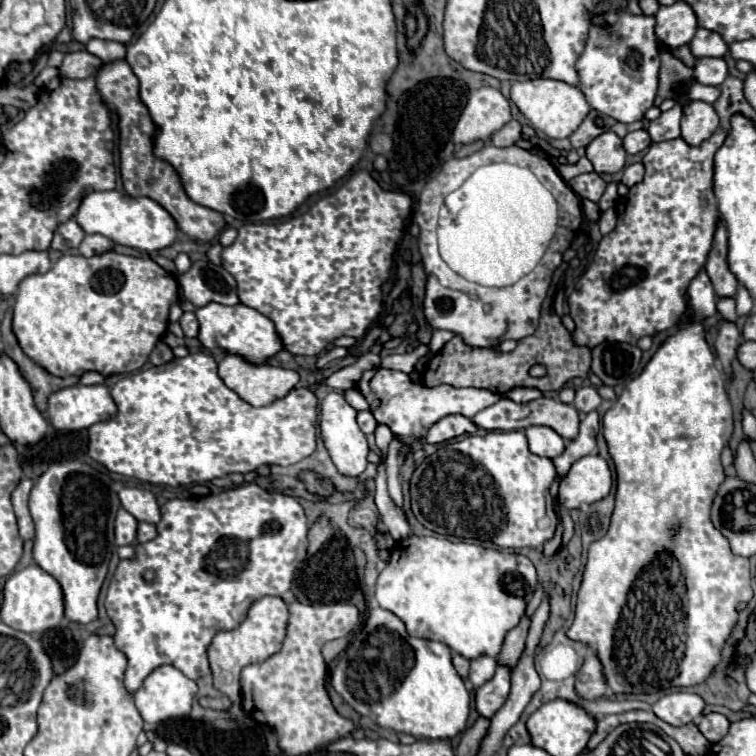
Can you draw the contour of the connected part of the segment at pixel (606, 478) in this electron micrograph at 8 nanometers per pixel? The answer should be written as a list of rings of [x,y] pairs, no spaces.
[[[586,455],[578,459],[566,481],[560,481],[558,501],[566,505],[566,509],[578,509],[582,503],[596,503],[610,493],[612,473],[600,455]]]

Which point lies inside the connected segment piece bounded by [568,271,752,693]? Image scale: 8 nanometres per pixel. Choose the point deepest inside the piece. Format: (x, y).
(666, 431)

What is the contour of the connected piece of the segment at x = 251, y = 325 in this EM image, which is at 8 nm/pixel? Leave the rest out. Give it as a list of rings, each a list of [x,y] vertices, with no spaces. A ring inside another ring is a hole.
[[[208,303],[204,307],[198,307],[194,313],[196,313],[196,319],[200,323],[198,339],[208,349],[222,347],[228,353],[240,355],[252,363],[264,363],[264,359],[282,351],[282,341],[278,341],[274,323],[252,307],[246,307],[242,303],[232,305],[232,307],[222,305],[222,303]]]

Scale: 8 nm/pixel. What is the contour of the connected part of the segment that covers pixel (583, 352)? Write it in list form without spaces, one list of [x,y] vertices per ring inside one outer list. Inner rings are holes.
[[[550,297],[550,299],[546,299],[546,303],[542,307],[540,327],[536,329],[534,335],[520,339],[518,347],[514,351],[500,353],[494,349],[470,347],[462,341],[462,337],[456,335],[428,363],[422,381],[428,387],[448,383],[454,387],[480,387],[480,389],[488,389],[498,395],[502,395],[514,387],[536,387],[544,393],[544,391],[558,391],[564,387],[566,381],[570,381],[574,377],[588,377],[588,373],[590,373],[590,349],[574,343],[570,331],[562,325],[562,319],[554,313],[552,297]],[[534,363],[544,363],[548,367],[548,375],[542,379],[532,379],[528,375],[528,369]]]

